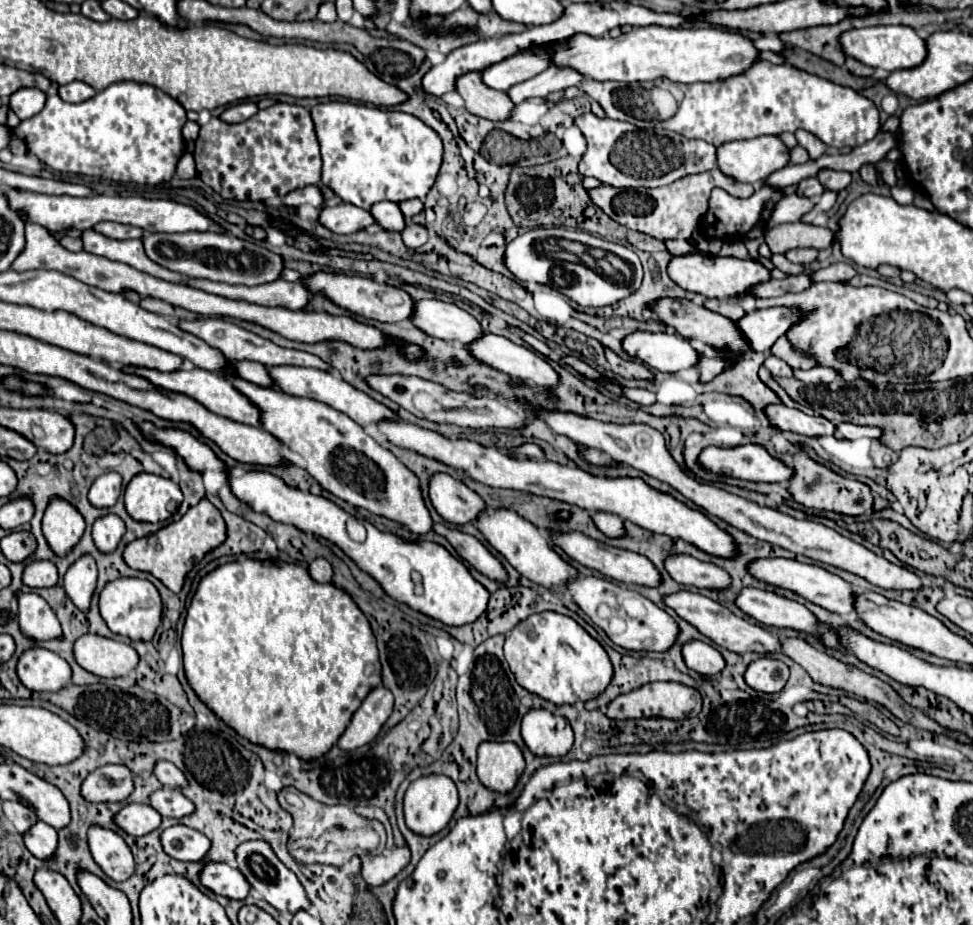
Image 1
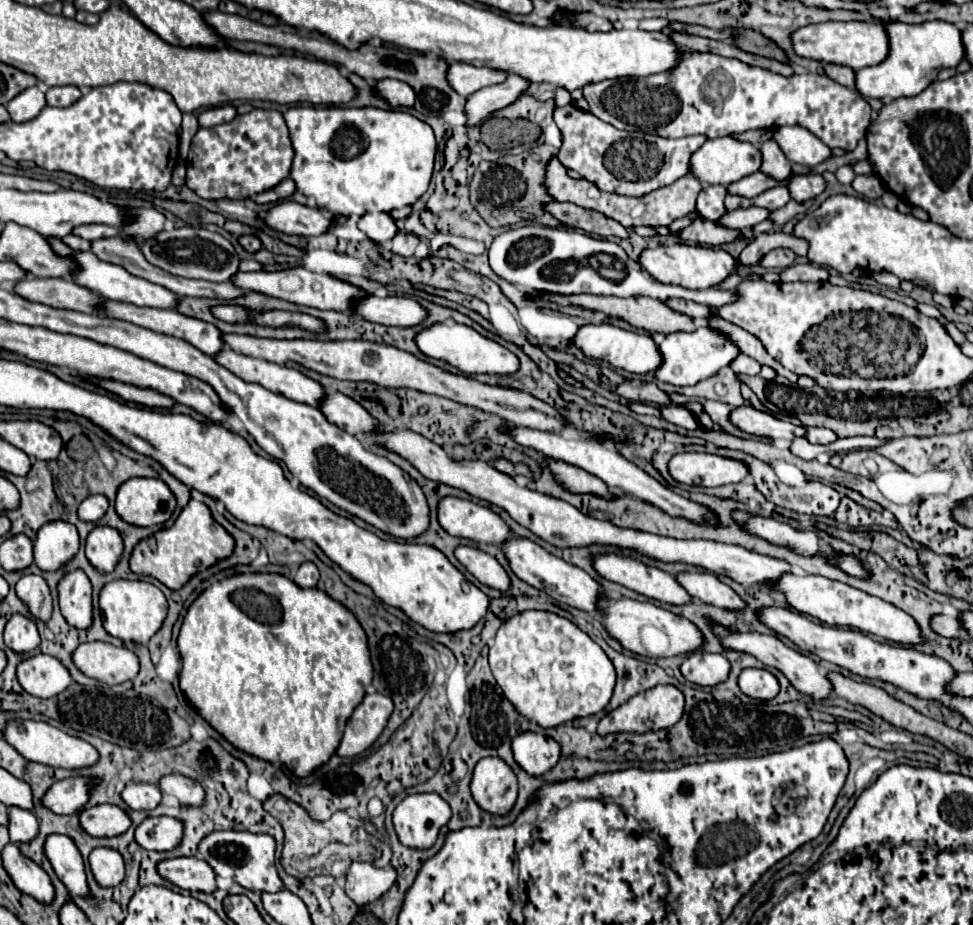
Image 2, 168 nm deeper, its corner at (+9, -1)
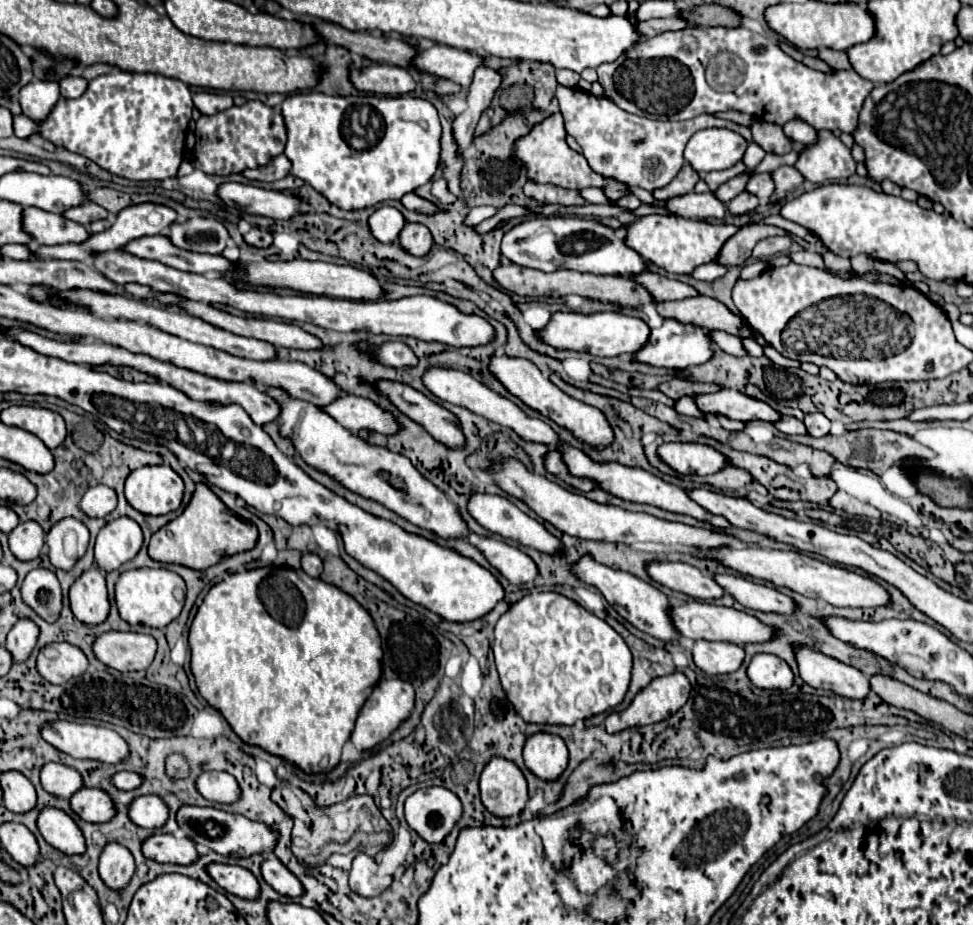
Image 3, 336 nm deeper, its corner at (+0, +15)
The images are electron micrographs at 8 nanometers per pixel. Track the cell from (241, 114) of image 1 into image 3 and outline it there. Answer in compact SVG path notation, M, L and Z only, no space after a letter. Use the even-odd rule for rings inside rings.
M197 92L193 96L193 102L201 114L217 114L233 106L233 98L229 94L217 92Z

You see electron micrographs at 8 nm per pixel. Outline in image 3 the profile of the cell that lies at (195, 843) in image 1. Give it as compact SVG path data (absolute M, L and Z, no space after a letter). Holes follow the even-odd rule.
M139 796L129 808L129 818L141 828L161 828L169 820L169 806L159 796Z

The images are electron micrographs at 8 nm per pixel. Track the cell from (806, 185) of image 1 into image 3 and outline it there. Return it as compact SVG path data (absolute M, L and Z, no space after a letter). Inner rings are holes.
M755 174L747 184L747 192L753 192L757 198L771 198L775 194L775 182L771 174Z

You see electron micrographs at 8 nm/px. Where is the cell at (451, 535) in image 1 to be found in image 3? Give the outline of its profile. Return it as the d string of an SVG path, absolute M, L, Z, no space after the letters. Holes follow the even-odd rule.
M469 532L467 540L477 550L481 550L481 554L487 558L487 562L493 568L497 568L511 584L527 584L527 582L535 580L537 566L519 548L513 548L501 540L495 540L495 538L479 536L475 532Z

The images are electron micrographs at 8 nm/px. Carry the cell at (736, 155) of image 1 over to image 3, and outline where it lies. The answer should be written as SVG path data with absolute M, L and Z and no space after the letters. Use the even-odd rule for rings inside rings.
M707 128L695 132L685 148L685 160L697 172L727 170L743 160L749 142L727 128Z

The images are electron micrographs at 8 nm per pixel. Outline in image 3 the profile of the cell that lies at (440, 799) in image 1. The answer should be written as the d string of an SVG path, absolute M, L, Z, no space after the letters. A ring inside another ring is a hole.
M445 786L419 788L405 800L405 820L427 842L441 842L461 818L461 800Z

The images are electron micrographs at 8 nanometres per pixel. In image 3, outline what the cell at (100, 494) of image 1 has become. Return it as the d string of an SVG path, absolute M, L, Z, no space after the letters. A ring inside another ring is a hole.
M97 484L89 488L81 500L81 510L91 518L103 518L117 506L117 494L113 488Z

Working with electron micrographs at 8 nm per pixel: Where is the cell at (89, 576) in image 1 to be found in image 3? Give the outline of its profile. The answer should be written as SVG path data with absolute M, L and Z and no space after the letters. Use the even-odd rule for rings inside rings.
M91 566L85 570L69 590L71 610L77 620L85 624L101 624L109 614L109 600L105 588L105 574Z

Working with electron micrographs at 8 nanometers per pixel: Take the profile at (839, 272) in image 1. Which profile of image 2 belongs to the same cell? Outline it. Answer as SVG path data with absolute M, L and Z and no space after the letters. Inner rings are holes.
M794 264L780 272L782 282L826 282L828 270L818 264Z

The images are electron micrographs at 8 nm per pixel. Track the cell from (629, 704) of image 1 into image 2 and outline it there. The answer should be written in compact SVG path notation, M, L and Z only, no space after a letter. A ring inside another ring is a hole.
M654 686L646 692L636 694L632 700L610 712L598 722L598 734L608 736L608 734L618 734L618 732L650 732L650 730L664 730L674 726L684 712L684 694L676 686Z

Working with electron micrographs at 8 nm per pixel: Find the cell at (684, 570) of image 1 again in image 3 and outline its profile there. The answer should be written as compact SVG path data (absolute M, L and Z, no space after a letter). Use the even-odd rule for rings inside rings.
M715 574L713 580L745 608L779 614L793 612L793 600L787 594L779 592L777 588L755 584L753 580L743 578L739 574Z

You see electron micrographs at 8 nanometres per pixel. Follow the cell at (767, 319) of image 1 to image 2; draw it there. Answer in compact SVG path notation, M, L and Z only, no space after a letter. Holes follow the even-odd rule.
M704 318L698 320L694 332L672 332L672 334L668 334L658 344L658 348L660 348L660 356L664 356L664 364L660 364L660 368L656 368L656 372L652 372L652 374L654 374L656 380L662 380L662 382L668 382L668 384L674 384L674 386L692 386L700 380L714 376L720 368L728 366L740 352L722 334L712 330Z

